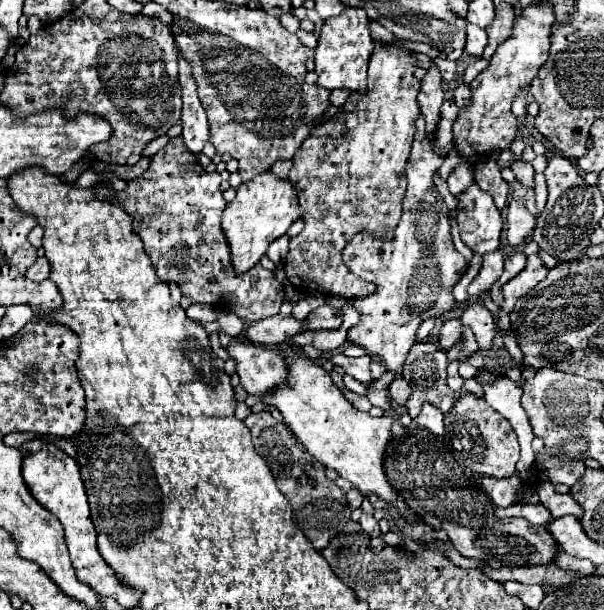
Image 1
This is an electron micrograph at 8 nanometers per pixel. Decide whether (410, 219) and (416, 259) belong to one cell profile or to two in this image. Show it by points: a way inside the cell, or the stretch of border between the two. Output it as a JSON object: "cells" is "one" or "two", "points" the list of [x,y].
{"cells":"one","points":[[409,242]]}

